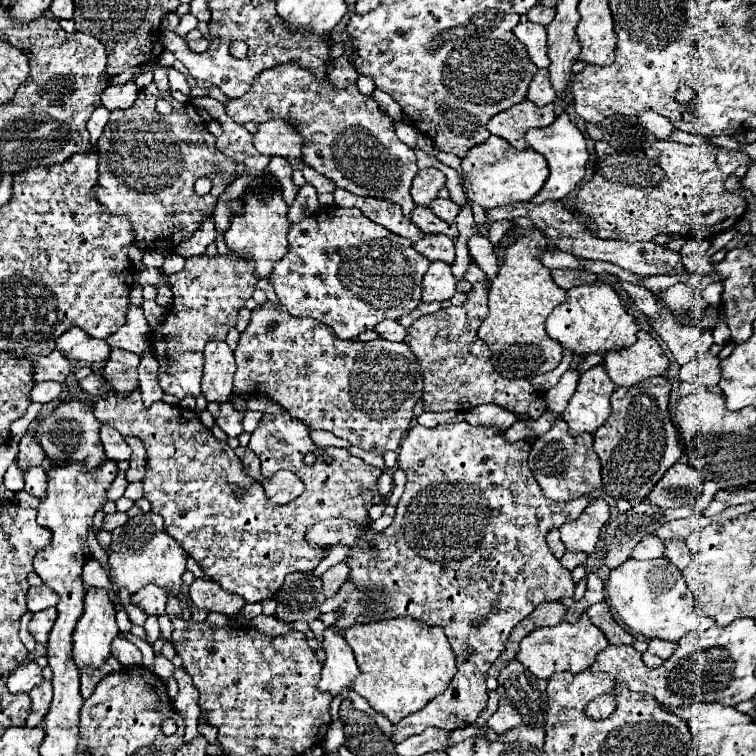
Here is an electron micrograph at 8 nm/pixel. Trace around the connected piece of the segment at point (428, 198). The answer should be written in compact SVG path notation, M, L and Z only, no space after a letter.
M424 168L424 170L418 170L418 174L414 176L410 194L416 204L428 206L428 202L432 202L432 198L436 198L438 190L444 184L446 184L446 176L438 168Z

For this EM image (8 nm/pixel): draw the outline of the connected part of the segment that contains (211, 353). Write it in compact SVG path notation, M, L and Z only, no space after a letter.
M208 342L204 348L202 396L208 402L226 402L232 394L232 378L236 372L234 354L226 342Z

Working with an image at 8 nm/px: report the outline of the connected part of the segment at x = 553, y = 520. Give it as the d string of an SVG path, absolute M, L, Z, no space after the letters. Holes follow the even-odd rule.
M460 422L424 428L420 424L412 424L398 452L398 466L402 466L408 474L408 482L396 508L394 522L386 530L374 532L370 528L364 530L364 526L354 520L332 518L316 522L306 530L308 544L320 546L326 552L336 544L350 548L346 564L350 566L348 580L354 584L354 590L338 608L338 630L346 630L360 622L412 616L420 622L428 622L430 626L444 628L452 644L458 672L448 690L428 702L424 710L394 724L396 732L392 734L392 742L402 742L408 736L422 734L430 726L448 732L474 726L488 702L488 670L504 652L504 644L512 628L542 602L558 602L562 598L572 598L574 594L572 574L564 570L560 560L556 560L550 552L546 534L560 528L564 522L578 518L588 506L588 498L580 498L578 502L554 502L546 498L528 468L528 454L528 442L520 440L510 444L500 432L482 426L474 428ZM478 618L484 618L484 624L476 626Z

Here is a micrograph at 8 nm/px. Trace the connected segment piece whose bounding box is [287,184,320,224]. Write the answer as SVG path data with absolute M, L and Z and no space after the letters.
M302 186L300 188L300 192L298 192L298 196L296 196L296 200L294 200L294 204L290 206L290 210L288 210L288 220L292 222L292 224L296 224L296 222L300 222L302 218L306 218L306 216L312 216L316 210L318 210L318 198L316 198L316 190L312 190L312 186Z

